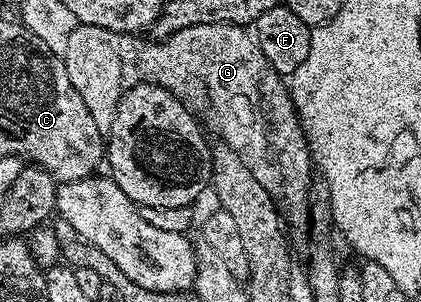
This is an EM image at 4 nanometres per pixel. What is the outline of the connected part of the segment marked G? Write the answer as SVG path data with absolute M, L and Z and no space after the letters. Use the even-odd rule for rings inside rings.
M198 24L159 38L139 52L139 72L148 84L156 84L173 94L183 105L215 127L218 139L227 144L253 174L261 186L277 201L286 223L306 233L311 215L313 155L308 137L291 100L288 81L269 66L259 43L246 27L238 24Z

